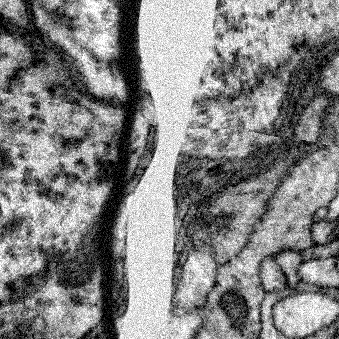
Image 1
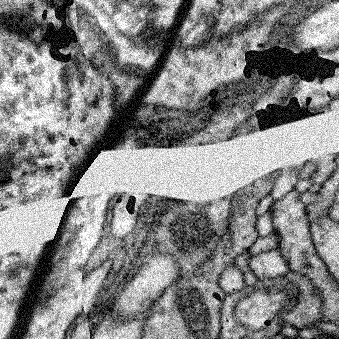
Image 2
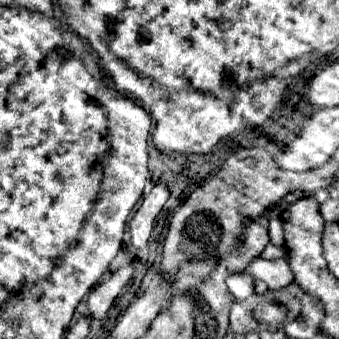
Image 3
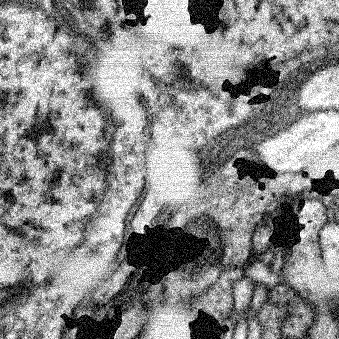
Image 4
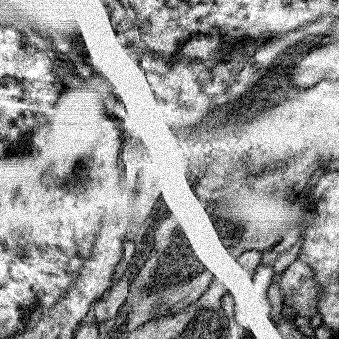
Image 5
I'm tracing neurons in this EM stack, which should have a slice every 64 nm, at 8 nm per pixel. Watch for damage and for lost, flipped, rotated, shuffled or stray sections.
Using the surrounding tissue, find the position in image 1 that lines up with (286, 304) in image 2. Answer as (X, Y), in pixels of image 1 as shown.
(329, 317)

